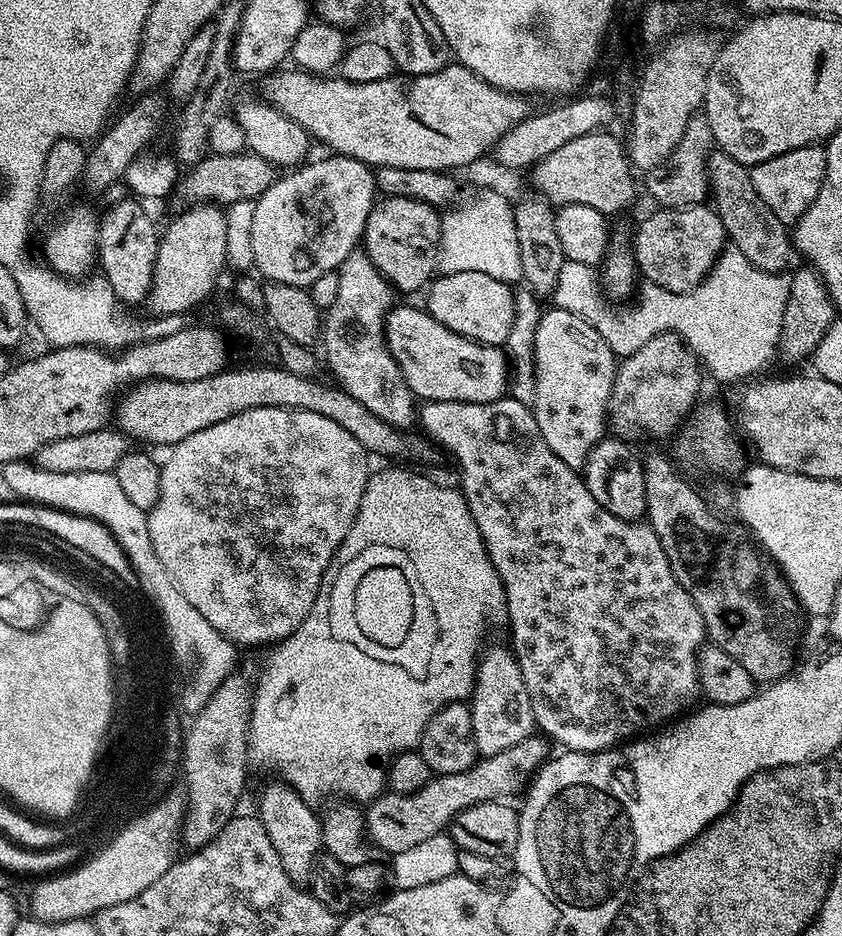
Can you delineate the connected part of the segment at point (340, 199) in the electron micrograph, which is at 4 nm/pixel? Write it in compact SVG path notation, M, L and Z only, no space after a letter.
M328 154L325 160L308 163L301 163L295 170L281 175L254 202L253 208L256 209L248 224L248 244L252 247L252 260L257 268L255 271L265 281L274 284L307 288L314 282L314 278L337 271L340 263L350 253L357 251L364 234L366 218L378 199L376 173L361 160Z

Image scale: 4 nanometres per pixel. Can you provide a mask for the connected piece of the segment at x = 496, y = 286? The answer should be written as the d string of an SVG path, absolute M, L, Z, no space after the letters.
M462 270L458 274L440 274L427 285L428 304L426 310L442 326L454 330L454 334L462 334L479 344L507 345L508 335L512 332L512 292L513 289L503 284L498 278L490 278L490 274L478 274L478 270Z

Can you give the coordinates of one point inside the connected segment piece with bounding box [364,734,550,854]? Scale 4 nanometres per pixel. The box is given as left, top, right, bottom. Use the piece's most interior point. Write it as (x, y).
(394, 822)

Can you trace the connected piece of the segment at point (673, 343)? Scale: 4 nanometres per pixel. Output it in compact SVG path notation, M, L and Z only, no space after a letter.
M660 332L646 346L642 346L634 354L623 357L619 361L612 393L608 399L608 420L617 437L632 438L628 436L664 436L671 428L681 427L682 421L692 411L697 403L696 391L700 388L702 365L696 359L683 338L673 332Z

